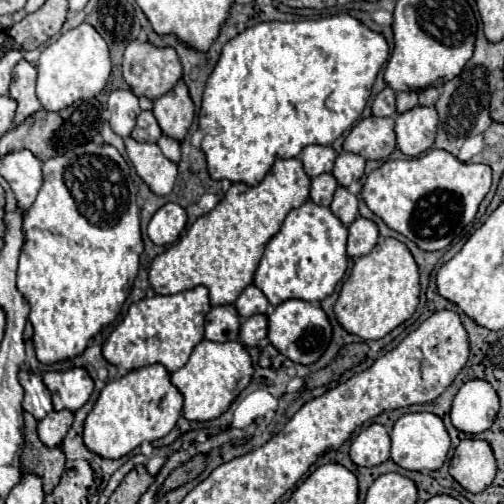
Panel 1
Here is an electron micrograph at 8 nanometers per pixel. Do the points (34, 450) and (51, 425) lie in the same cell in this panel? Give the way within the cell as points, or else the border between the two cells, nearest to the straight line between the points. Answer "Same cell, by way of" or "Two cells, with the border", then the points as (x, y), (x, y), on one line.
Two cells, with the border (38, 422), (37, 429), (39, 439), (41, 439), (41, 441), (47, 447), (60, 447)

